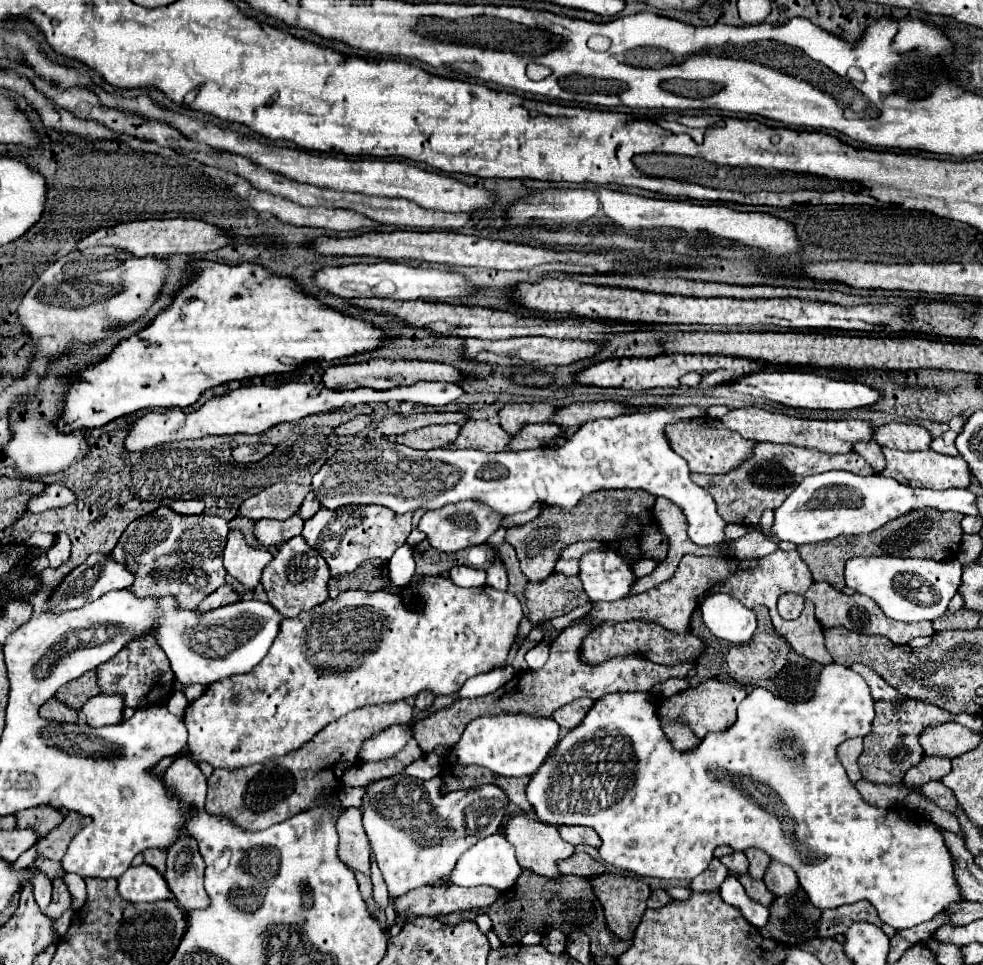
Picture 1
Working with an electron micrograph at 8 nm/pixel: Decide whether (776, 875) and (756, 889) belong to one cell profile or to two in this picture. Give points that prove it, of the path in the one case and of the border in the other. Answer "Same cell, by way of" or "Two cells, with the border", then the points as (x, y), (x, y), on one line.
Two cells, with the border (763, 879), (763, 882), (765, 882), (767, 888), (769, 888), (769, 890), (771, 890), (771, 892), (773, 892), (773, 894), (776, 897)

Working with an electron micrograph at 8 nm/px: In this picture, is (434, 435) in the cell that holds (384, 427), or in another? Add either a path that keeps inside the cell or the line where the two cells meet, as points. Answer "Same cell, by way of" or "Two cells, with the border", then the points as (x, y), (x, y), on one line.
Two cells, with the border (397, 436), (432, 425), (445, 425), (448, 423), (461, 425)

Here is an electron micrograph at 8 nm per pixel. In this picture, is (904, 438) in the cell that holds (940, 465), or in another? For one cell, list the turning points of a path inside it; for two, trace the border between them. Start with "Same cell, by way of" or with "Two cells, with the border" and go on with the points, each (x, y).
Two cells, with the border (882, 447), (902, 451), (921, 451), (924, 449), (929, 449)

